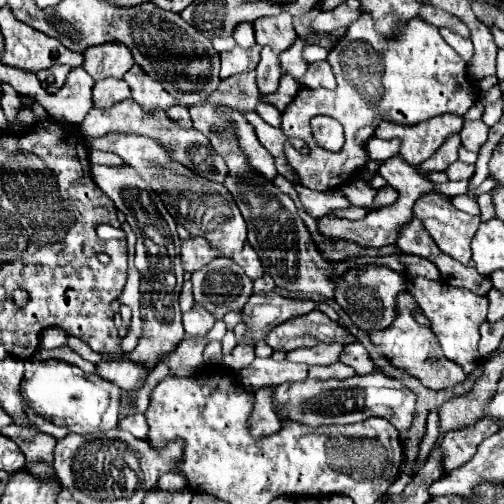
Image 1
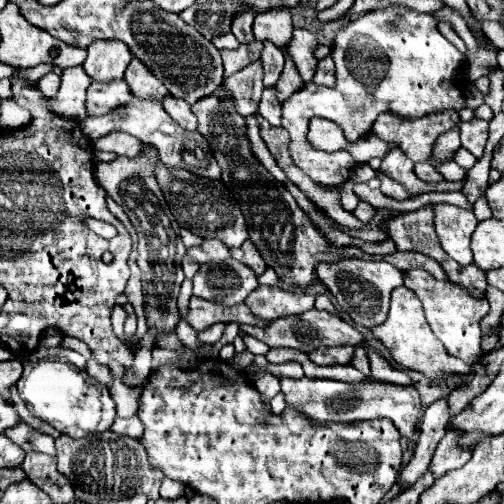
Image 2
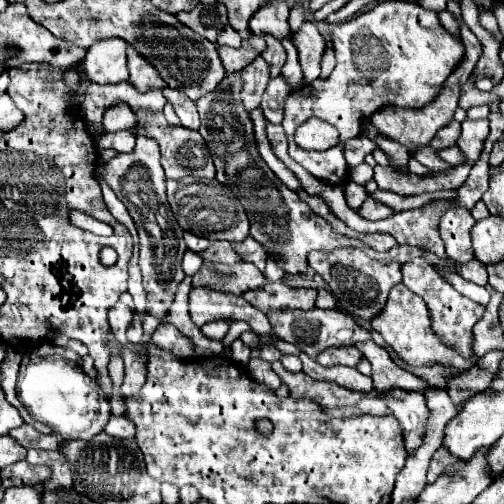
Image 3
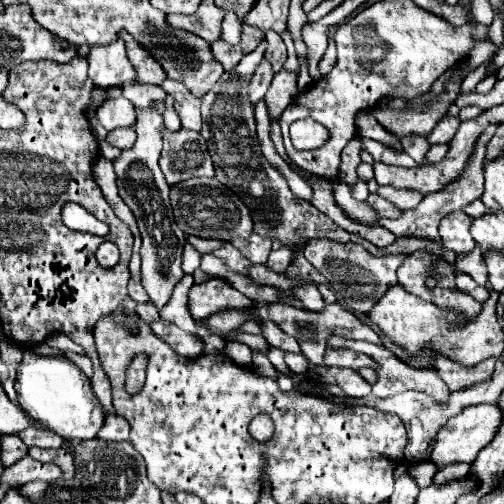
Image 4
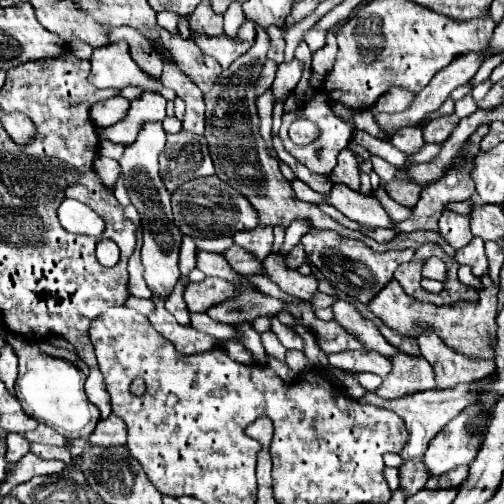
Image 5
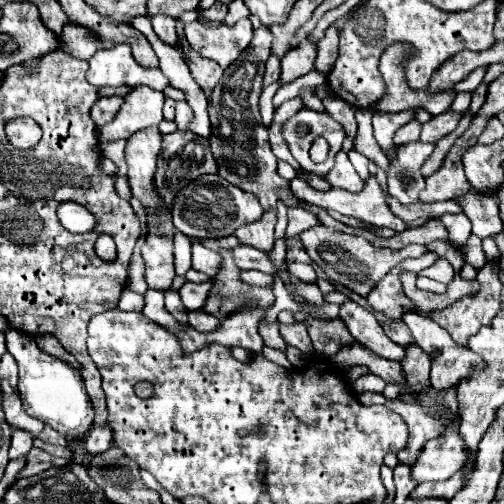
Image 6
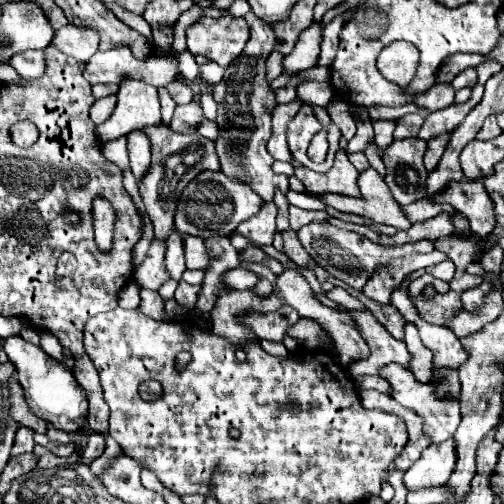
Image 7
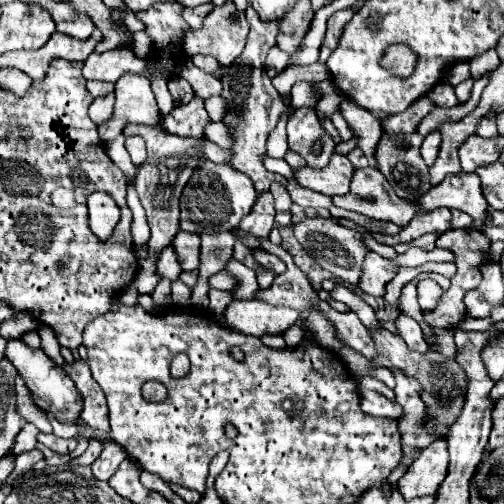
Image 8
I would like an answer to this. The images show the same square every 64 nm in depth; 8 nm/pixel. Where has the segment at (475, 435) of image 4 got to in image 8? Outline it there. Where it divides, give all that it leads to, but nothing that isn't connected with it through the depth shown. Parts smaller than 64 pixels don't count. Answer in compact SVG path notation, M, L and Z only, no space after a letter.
M444 440L432 442L420 452L420 456L408 466L406 474L398 480L398 492L406 502L422 496L436 494L448 468L448 450Z

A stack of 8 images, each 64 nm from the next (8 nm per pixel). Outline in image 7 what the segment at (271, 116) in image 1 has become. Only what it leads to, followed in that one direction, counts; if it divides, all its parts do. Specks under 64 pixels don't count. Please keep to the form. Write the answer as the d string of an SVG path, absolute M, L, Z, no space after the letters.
M314 22L300 34L300 40L296 42L294 50L284 58L284 68L288 72L298 72L314 66L318 62L320 42L322 42L322 22Z

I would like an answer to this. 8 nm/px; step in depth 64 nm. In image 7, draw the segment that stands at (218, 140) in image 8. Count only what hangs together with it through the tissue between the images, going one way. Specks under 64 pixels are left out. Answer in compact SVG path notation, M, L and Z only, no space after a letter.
M202 120L202 122L198 124L198 134L204 136L204 138L216 140L216 138L218 138L218 132L220 132L220 128L218 128L216 122L212 122L212 120Z

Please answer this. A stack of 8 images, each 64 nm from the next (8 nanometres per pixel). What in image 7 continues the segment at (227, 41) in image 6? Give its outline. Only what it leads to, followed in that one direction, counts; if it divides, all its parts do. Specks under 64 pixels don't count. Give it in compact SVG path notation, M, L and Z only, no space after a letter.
M228 10L220 18L202 16L194 26L186 28L186 44L192 54L204 54L222 68L240 56L248 42L248 24L244 18L232 16Z

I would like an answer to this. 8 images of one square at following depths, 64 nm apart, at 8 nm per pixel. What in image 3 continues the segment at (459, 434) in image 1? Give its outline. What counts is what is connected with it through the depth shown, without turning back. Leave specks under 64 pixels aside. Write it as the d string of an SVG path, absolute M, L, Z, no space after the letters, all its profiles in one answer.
M438 448L436 454L434 454L434 458L432 458L432 462L430 462L430 468L428 468L428 476L426 476L428 484L432 484L432 482L442 474L442 470L444 470L448 464L452 464L452 462L454 462L454 458L452 458L450 454L446 454L444 448Z

